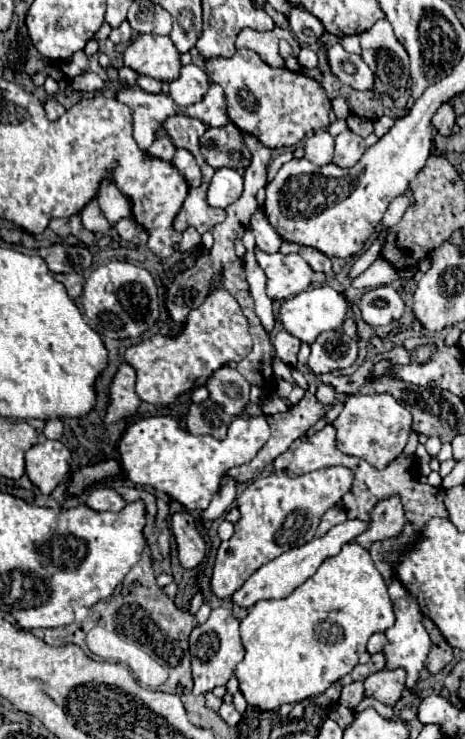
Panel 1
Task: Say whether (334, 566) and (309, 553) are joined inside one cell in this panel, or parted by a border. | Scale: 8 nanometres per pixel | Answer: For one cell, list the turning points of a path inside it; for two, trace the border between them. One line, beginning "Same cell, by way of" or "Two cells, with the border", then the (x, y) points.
Two cells, with the border (295, 591), (295, 589), (299, 588), (299, 585), (303, 585), (309, 577), (312, 577), (317, 572), (323, 561), (338, 555), (343, 545), (354, 542)

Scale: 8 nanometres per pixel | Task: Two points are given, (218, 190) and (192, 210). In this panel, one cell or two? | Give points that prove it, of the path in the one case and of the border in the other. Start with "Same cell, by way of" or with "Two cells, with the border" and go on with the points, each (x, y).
Two cells, with the border (216, 170), (215, 174), (213, 175), (211, 184), (208, 188), (207, 203), (209, 203), (209, 205), (214, 208), (226, 209)

